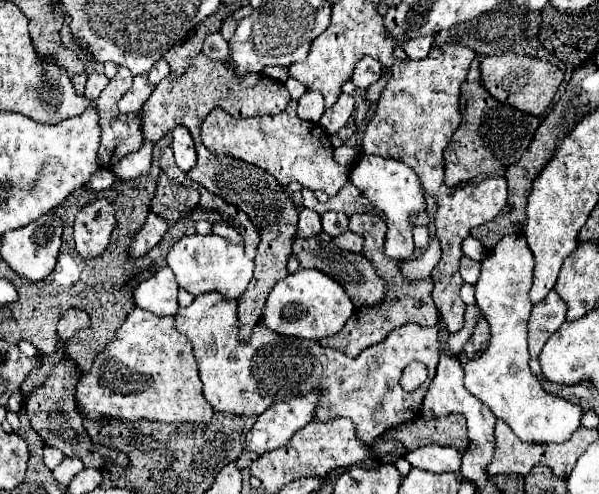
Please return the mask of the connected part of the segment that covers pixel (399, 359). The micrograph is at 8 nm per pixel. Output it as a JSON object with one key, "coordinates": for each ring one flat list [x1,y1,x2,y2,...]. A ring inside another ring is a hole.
{"coordinates":[[202,293,194,299,192,305,180,307,178,313,174,315,174,329,178,333,186,335,194,347,200,381,204,383,202,393,204,393,206,401,214,407,214,411,228,411,228,413,246,415,246,417,260,415,260,413,264,413,264,407,270,407,278,401,286,401,290,397,308,395,316,387,316,389,320,389,320,397,318,397,318,405,314,411,314,421,326,423,336,417,350,417,354,421,354,425,358,425,358,435,366,443,372,443,376,437,384,435,388,429,410,423,420,415,422,399,426,395,430,381,436,375,436,365,442,355,440,327,438,325,422,327,422,325,414,325,414,323,400,327,398,331,392,331,392,335,386,337,382,343,364,349,356,357,348,357,338,349,322,347,316,341,278,335,278,333,270,331,262,323,262,319,252,327,252,335,248,337,248,343,242,343,240,341,240,325,238,325,238,301,226,299,220,293],[416,359,428,367,428,379,414,393,406,393,400,387,400,375,404,371,404,365,408,365,410,361,416,361]]}

